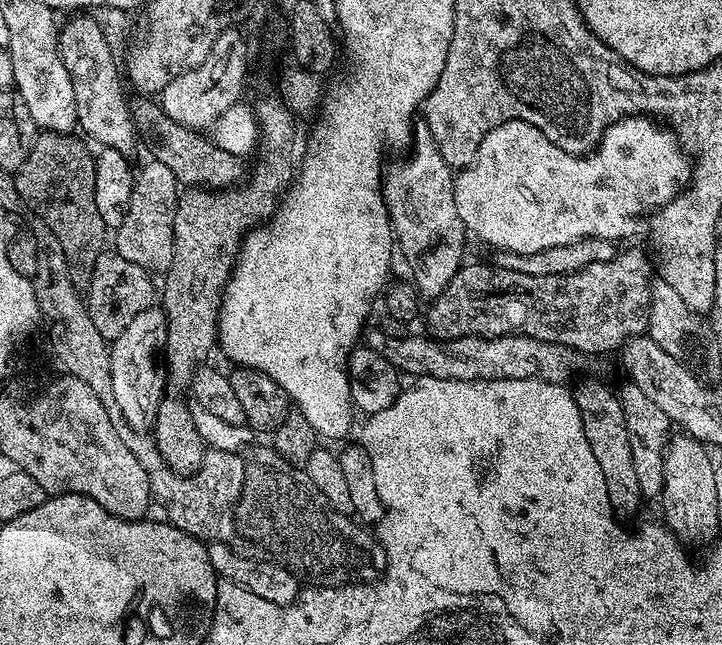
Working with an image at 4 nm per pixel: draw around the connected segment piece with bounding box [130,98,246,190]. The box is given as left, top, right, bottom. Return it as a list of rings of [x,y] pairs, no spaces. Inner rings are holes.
[[[133,99],[130,107],[137,133],[143,139],[144,136],[148,139],[148,148],[152,151],[151,159],[162,162],[167,169],[172,170],[180,186],[227,190],[245,179],[245,161],[241,157],[230,154],[230,150],[222,150],[207,135],[174,122],[174,118],[170,118],[161,110],[155,99],[136,99],[140,100]]]

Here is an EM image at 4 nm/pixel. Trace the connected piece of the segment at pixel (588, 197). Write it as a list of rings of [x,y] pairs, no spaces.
[[[628,116],[624,120],[614,122],[602,134],[600,143],[585,156],[575,156],[554,146],[554,142],[550,142],[550,138],[546,138],[546,134],[542,134],[542,130],[538,130],[538,126],[534,126],[530,122],[504,120],[498,126],[494,126],[494,130],[490,130],[490,134],[486,134],[486,138],[482,138],[476,155],[471,157],[468,167],[459,169],[455,173],[454,206],[458,206],[458,218],[462,218],[465,233],[472,235],[473,232],[482,243],[489,244],[492,250],[513,252],[519,256],[525,256],[526,254],[538,254],[542,250],[550,250],[550,246],[566,246],[586,238],[602,238],[603,240],[621,242],[620,240],[634,235],[639,228],[642,228],[640,216],[647,217],[657,208],[666,206],[675,196],[679,196],[685,185],[689,183],[691,175],[690,157],[684,151],[676,133],[663,123],[646,116]]]

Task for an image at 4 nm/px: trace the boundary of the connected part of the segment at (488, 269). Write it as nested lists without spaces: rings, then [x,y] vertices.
[[[628,248],[625,252],[623,249],[617,251],[610,262],[594,262],[594,266],[565,276],[535,276],[516,272],[513,268],[498,268],[491,263],[465,263],[458,274],[450,278],[450,286],[427,305],[427,335],[437,340],[453,340],[456,336],[529,336],[575,348],[581,354],[615,353],[626,341],[645,335],[648,330],[654,264],[645,252],[640,248]]]

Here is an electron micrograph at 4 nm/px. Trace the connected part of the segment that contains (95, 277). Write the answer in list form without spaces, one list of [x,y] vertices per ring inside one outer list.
[[[105,250],[98,262],[94,262],[92,279],[86,285],[86,303],[90,318],[102,334],[102,338],[111,342],[130,326],[130,322],[142,310],[146,310],[153,303],[152,280],[149,271],[119,256],[115,250]]]

